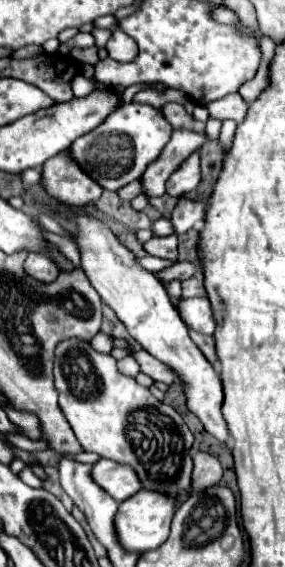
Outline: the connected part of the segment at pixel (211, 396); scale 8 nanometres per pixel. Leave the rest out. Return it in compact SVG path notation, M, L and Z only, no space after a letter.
M88 215L72 217L72 223L76 225L74 241L78 243L82 253L82 269L88 275L92 287L116 313L118 321L128 329L130 337L180 377L186 395L186 407L200 419L204 429L220 443L230 445L230 433L220 413L222 385L218 371L208 363L208 359L190 339L188 329L182 323L176 307L170 303L164 285L158 283L158 279L150 271L134 263L134 255L112 235L106 223Z

